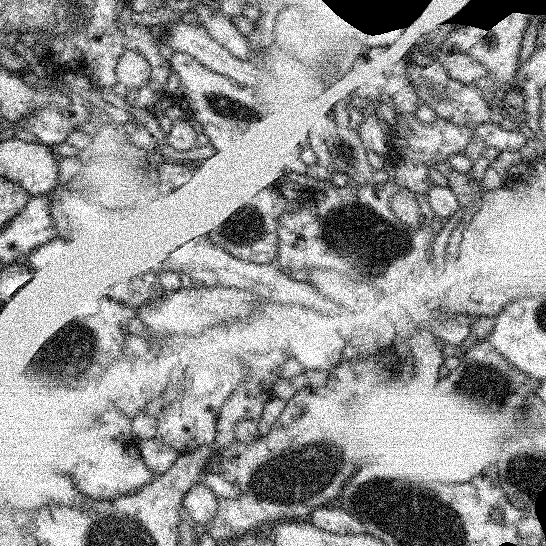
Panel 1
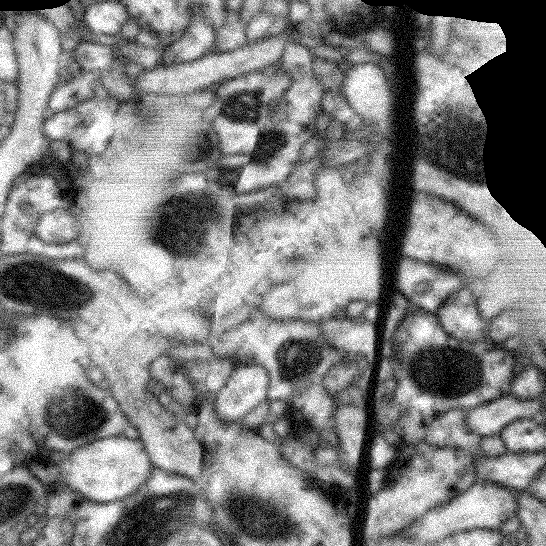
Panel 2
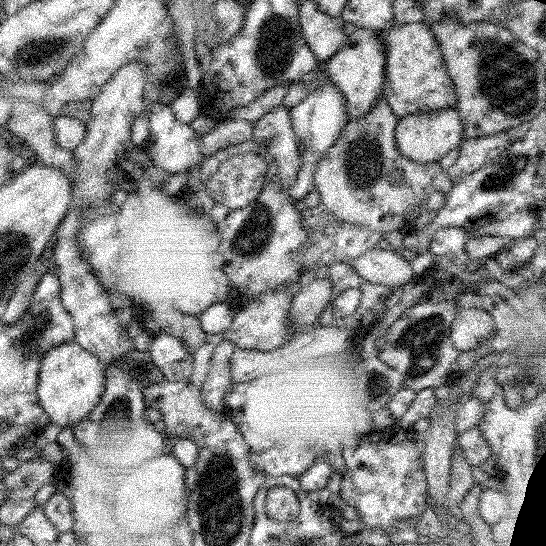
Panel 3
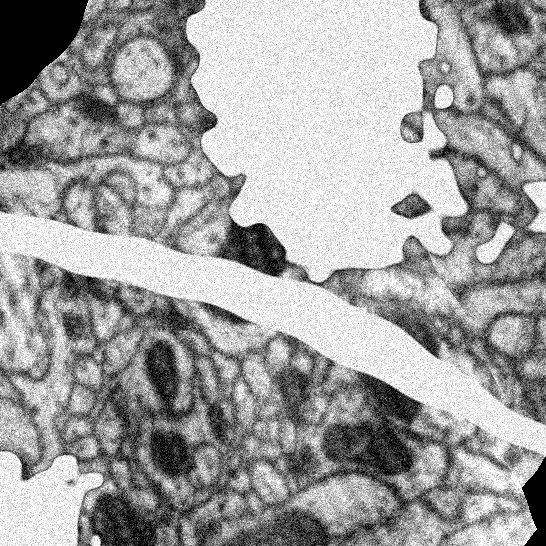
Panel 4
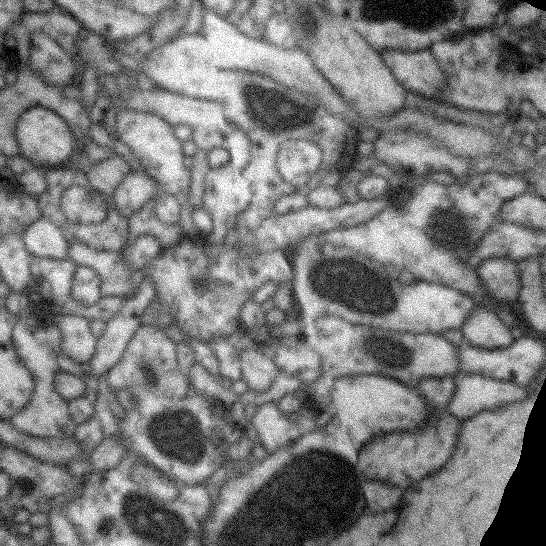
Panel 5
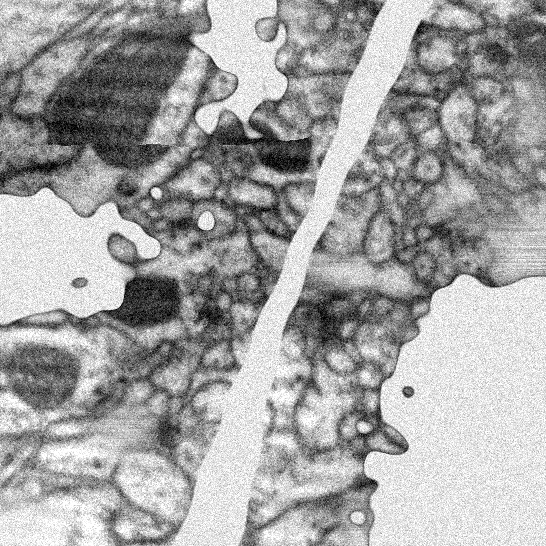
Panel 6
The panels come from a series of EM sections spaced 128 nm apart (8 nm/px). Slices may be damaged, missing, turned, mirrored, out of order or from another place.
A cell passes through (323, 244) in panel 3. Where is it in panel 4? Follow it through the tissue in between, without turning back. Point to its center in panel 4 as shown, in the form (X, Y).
(349, 436)

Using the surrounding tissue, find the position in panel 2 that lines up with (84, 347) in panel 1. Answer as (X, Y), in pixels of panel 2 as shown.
(414, 366)

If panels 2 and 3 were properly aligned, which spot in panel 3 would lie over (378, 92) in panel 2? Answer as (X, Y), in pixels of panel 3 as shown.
(509, 240)

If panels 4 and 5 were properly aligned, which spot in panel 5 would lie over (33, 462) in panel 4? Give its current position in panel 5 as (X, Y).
(53, 494)

